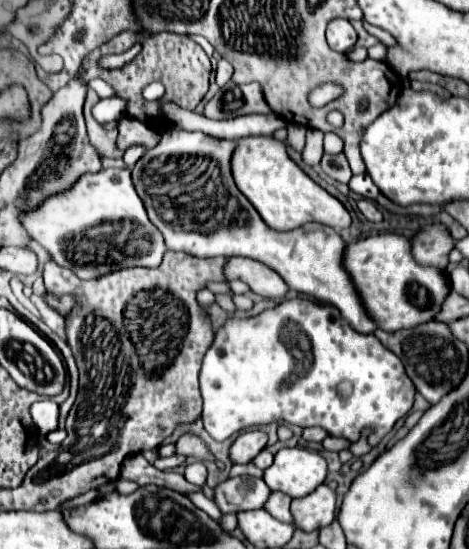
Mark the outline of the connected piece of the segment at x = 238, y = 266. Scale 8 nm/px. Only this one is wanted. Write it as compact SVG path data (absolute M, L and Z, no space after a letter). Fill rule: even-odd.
M230 257L226 263L226 279L244 281L256 295L264 299L284 299L290 287L286 281L268 265L246 259L246 257Z

